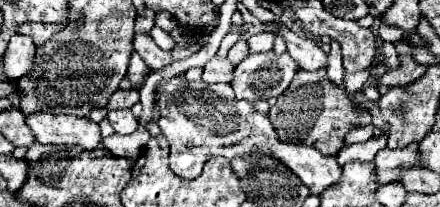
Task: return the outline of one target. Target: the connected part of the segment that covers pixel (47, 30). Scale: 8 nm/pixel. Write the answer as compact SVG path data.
M26 22L22 23L16 33L22 33L22 35L28 35L32 37L32 41L36 45L44 45L56 31L62 31L64 25L55 24L55 23L35 23L35 22Z

